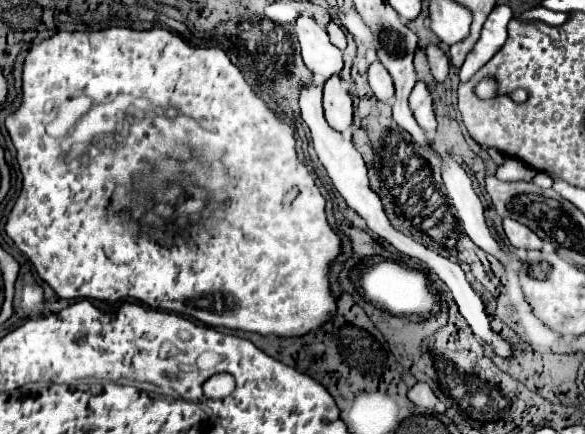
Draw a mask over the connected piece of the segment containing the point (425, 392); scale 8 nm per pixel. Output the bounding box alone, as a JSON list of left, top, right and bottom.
[409,382,445,412]

